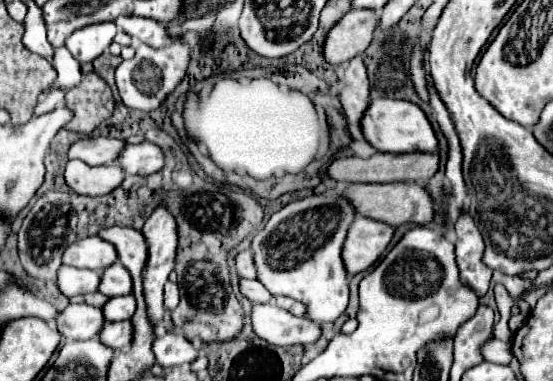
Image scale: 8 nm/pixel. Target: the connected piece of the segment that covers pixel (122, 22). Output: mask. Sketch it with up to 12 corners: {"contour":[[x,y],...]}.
{"contour":[[120,16],[117,28],[151,48],[171,44],[155,20]]}

